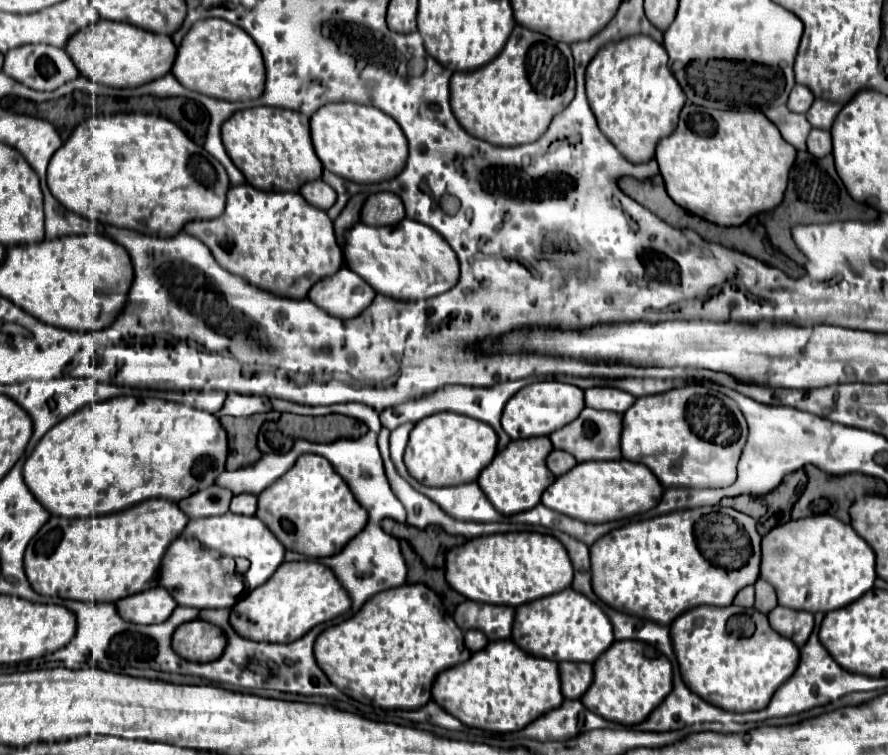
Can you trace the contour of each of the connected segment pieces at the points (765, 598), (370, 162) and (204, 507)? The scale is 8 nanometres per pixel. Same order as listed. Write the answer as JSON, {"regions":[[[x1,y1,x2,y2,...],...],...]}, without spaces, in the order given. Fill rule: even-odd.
{"regions":[[[758,580,756,582,756,602,754,602,754,608,758,612,762,612,762,614,768,614,776,606,778,606,778,602,776,602,774,588,770,588,770,584,766,584,764,580]],[[332,102,322,106,312,118,312,144,316,156,332,174,358,182,376,184,398,176,408,158,408,142,402,128,374,106,354,102]],[[210,486,202,492,196,492,194,496,188,496,186,500,180,500,180,510,192,520,192,518,206,518,206,516,220,516,228,512,232,492,220,486]]]}

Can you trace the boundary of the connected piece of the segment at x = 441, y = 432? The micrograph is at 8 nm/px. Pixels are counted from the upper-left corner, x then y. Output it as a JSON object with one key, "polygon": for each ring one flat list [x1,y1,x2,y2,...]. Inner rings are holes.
{"polygon":[[440,412,420,420,412,432,404,452,404,464,418,482,426,486,454,486,476,480,496,454,496,432,470,416]]}

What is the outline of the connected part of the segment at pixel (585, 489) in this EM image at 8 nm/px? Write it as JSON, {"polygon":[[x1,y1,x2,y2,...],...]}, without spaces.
{"polygon":[[612,460,612,462,582,462,576,464,570,472,556,478,550,488,542,494,542,504,570,518,586,520,592,524,622,520,628,516,644,514,662,498,664,486,644,464,630,460]]}

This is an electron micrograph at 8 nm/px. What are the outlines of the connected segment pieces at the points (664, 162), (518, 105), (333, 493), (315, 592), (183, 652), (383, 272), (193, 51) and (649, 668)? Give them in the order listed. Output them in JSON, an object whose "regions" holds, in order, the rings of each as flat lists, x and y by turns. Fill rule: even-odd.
{"regions":[[[686,104,682,108,676,132,660,140,656,148,656,162,668,196,690,214,718,226,742,226,754,214,774,210,784,198,794,160,796,150,778,136,778,128,774,128,762,112,722,112,698,108,694,104]],[[514,26,504,50,486,66,472,72,456,72,450,80,450,106,460,126,474,138,494,146,522,146,536,142,548,128,554,114,562,112,574,98,574,60,570,46,550,40,538,32]],[[302,454,284,476,266,488,260,494,260,512,256,516,286,548,296,548,310,558,338,554,368,522,366,510,354,500,346,482,318,454],[290,522,294,532,288,528]],[[302,560,286,562,262,588,242,598,230,612,232,628,248,640,256,642,294,642,314,626,328,622,350,608,346,590,338,584,336,576,320,562]],[[204,620,180,624,172,634,172,650,190,662,212,662,222,656,224,646,224,632]],[[404,218,398,226,366,226,358,222,346,234,344,258,376,292,396,300,424,300,448,292,460,278,460,264,450,244,430,226]],[[218,18,200,20,194,28,190,28,178,50,172,74,192,92,230,102,260,98,266,82,266,68,260,48,242,28]],[[616,640,594,662,594,680,580,702,594,714,634,726,646,720,646,716,668,696,672,688,672,666,654,646,638,640]]]}

